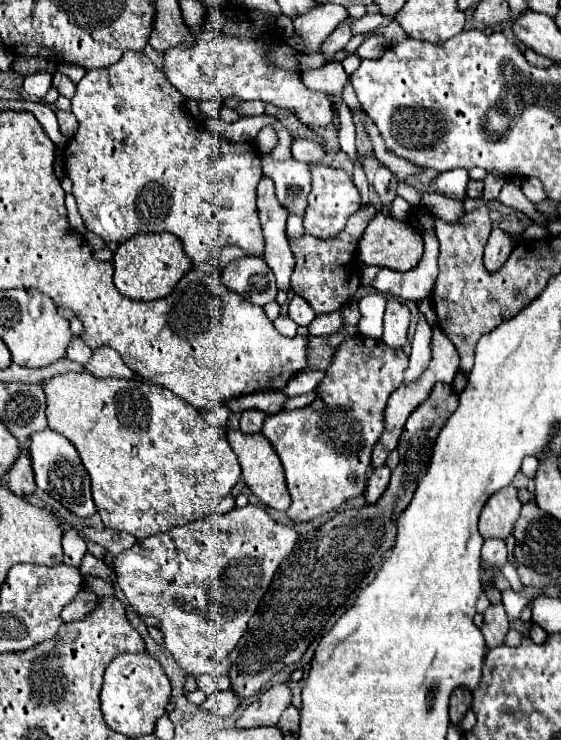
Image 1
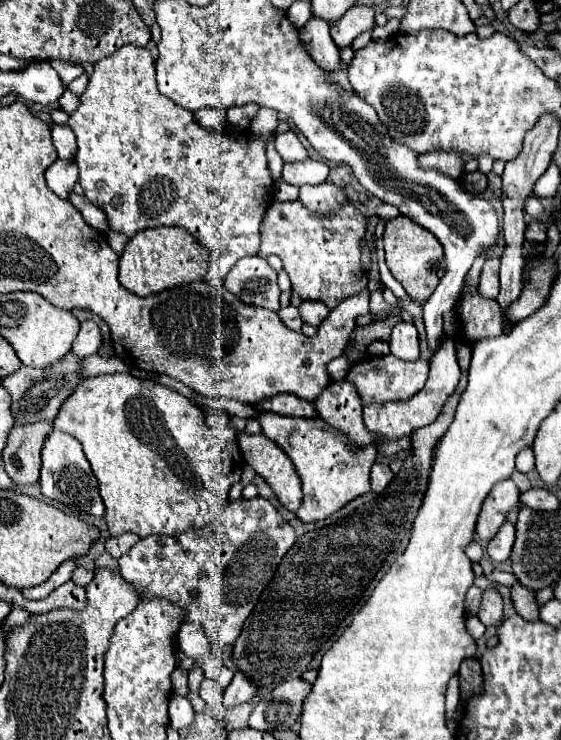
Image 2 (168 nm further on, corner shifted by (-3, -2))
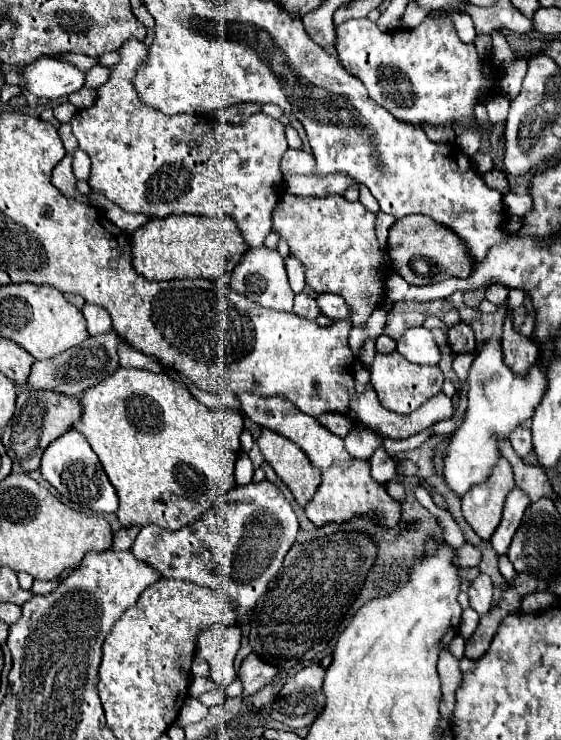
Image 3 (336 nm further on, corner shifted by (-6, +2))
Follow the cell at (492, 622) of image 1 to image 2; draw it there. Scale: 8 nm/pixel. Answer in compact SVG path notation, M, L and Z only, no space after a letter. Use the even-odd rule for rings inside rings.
M497 589L483 591L477 617L485 627L497 627L503 621L503 599Z

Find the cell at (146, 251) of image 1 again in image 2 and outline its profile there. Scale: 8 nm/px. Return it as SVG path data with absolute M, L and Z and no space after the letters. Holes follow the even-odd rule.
M149 227L131 237L119 259L119 281L135 295L153 295L199 281L209 271L209 251L183 227Z

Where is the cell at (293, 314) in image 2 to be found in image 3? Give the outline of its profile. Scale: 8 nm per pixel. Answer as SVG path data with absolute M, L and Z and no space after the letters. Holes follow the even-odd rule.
M300 293L300 295L294 297L294 309L292 309L292 313L298 315L298 317L302 317L302 319L316 319L320 311L318 311L316 301L310 295Z

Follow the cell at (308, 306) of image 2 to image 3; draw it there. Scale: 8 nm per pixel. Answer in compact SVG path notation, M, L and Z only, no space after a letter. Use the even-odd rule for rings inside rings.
M324 293L324 295L318 295L316 301L318 301L318 307L320 307L320 313L326 315L328 319L348 319L350 317L348 305L338 295Z

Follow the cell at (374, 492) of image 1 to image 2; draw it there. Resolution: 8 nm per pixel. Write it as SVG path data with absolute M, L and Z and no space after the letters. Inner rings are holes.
M375 463L375 465L371 467L371 491L381 493L381 491L389 485L391 479L393 479L393 473L391 473L389 465Z

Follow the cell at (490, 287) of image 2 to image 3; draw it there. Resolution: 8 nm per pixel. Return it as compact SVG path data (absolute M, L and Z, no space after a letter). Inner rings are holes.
M488 285L484 293L486 293L486 299L488 299L490 303L494 303L494 305L504 303L506 297L508 297L508 289L506 289L504 285Z

